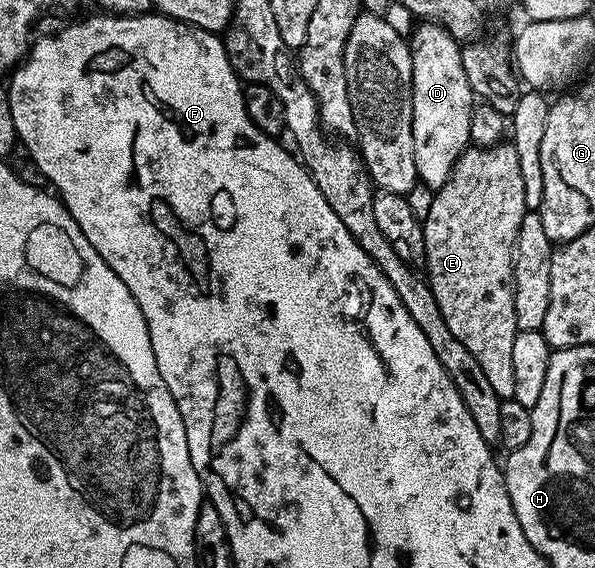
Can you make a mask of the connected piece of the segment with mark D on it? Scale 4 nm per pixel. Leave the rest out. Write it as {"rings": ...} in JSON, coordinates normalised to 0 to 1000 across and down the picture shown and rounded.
{"rings":[[[713,37],[704,44],[699,63],[689,69],[696,290],[701,317],[711,327],[738,333],[760,310],[773,271],[790,257],[797,169],[776,114],[775,77],[738,40]]]}

